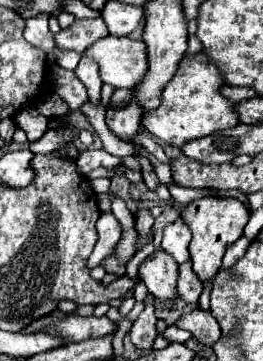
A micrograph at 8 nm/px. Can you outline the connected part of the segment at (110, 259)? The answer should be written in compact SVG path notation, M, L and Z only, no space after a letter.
M112 250L112 252L100 262L100 266L106 270L106 274L116 274L116 276L124 276L124 274L126 274L126 266L124 266L124 262L118 260L116 250Z

